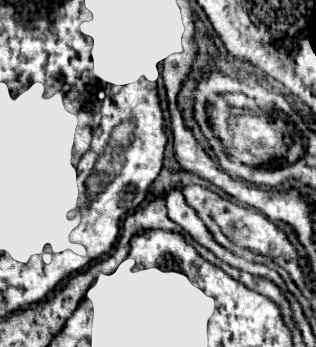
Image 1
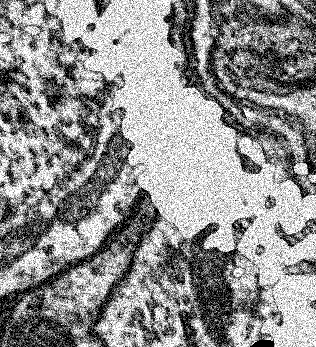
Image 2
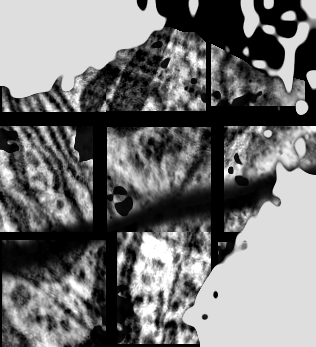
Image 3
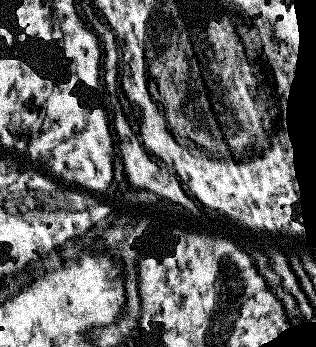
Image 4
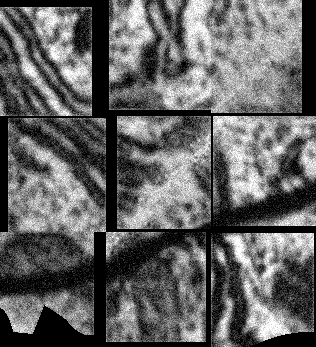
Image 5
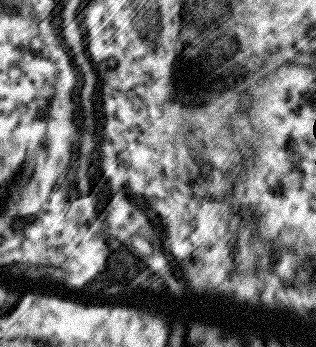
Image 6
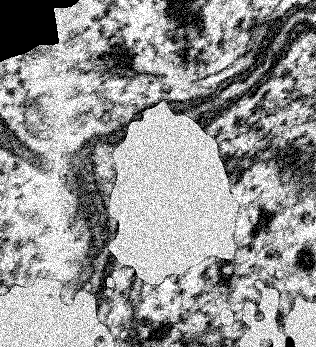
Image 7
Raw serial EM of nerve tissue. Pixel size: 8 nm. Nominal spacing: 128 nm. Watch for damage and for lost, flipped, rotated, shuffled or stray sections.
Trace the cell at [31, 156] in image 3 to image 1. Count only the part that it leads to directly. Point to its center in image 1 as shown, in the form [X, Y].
[247, 228]

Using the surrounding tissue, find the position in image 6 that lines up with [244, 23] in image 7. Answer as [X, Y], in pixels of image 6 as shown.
[18, 60]

